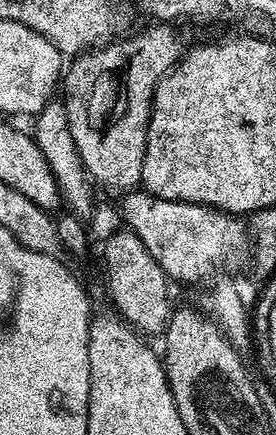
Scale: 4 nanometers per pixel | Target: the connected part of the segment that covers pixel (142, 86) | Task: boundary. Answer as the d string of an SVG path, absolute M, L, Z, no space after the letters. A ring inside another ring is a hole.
M152 23L149 29L133 32L131 35L125 35L117 40L109 41L107 45L99 46L95 49L89 49L86 53L81 53L71 62L72 65L67 66L66 72L62 77L62 100L66 107L66 115L70 123L70 135L74 135L74 147L78 147L78 155L84 164L84 170L88 172L88 176L93 182L105 185L108 189L113 189L116 195L123 195L129 191L135 190L141 184L140 176L142 175L142 163L146 155L146 139L148 138L148 120L152 114L152 96L156 94L156 88L160 80L179 63L181 57L186 52L186 44L180 38L179 28L173 27L168 23Z

